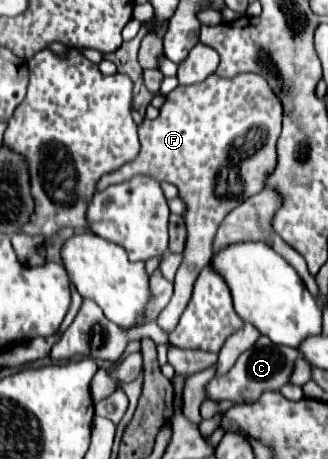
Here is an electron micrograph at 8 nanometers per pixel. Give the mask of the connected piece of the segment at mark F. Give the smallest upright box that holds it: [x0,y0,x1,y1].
[97,73,283,331]

